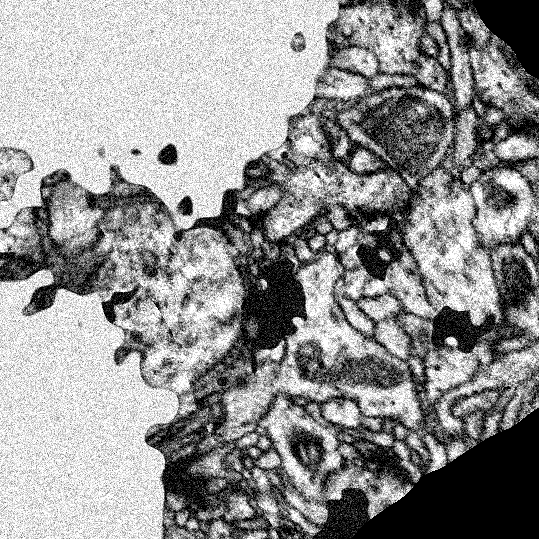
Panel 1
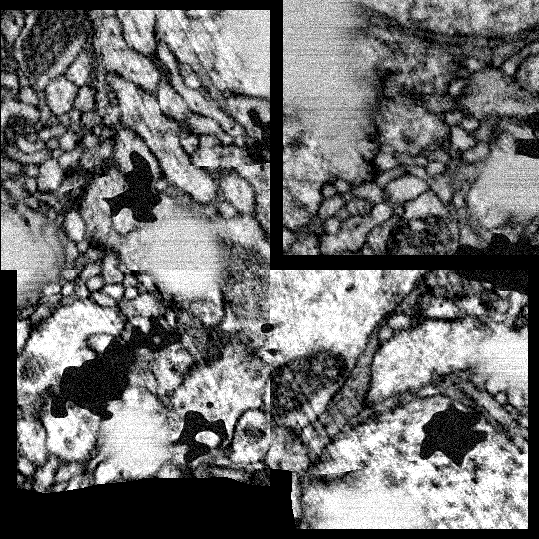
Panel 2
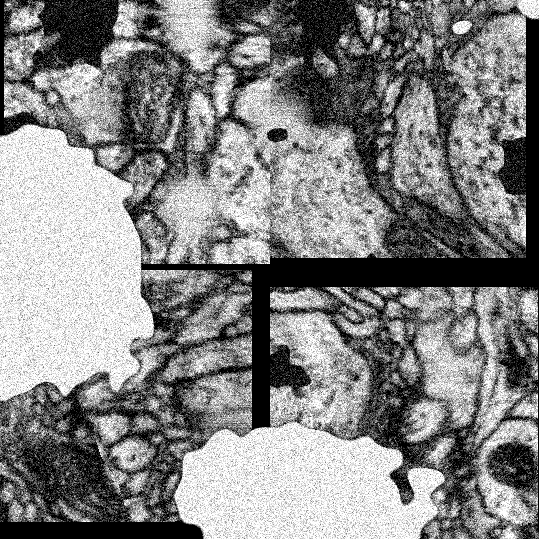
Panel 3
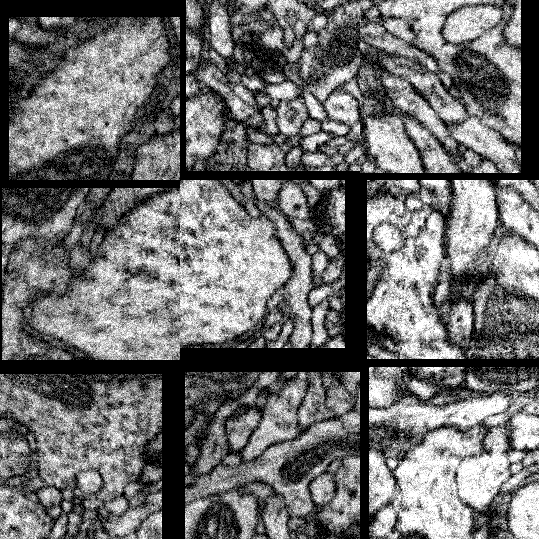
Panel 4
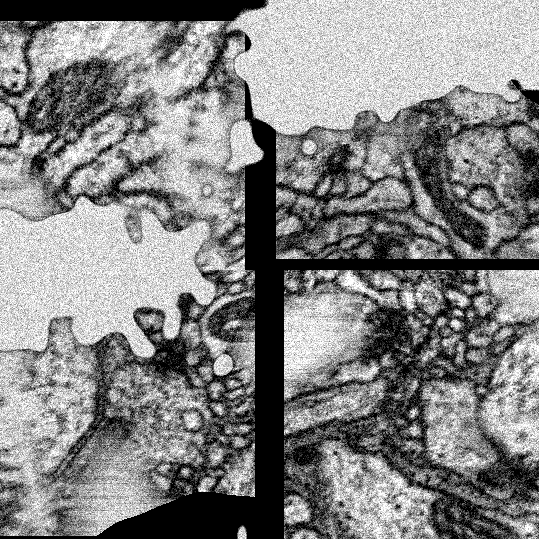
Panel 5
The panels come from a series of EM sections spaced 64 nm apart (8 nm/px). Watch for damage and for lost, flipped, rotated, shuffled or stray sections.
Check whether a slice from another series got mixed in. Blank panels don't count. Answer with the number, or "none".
none

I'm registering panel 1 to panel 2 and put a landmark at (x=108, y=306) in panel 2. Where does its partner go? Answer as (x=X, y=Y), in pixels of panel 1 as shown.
(x=319, y=262)

